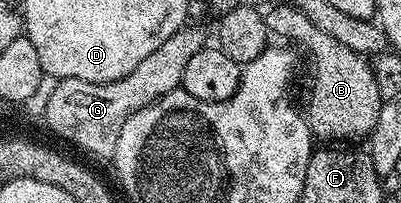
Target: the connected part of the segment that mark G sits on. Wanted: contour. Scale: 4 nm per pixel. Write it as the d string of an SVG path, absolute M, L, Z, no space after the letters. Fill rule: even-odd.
M185 24L184 28L179 29L174 36L166 39L166 43L162 43L162 47L158 47L158 51L154 51L154 55L146 55L146 59L142 59L142 63L138 63L138 67L134 67L134 71L130 71L130 75L126 75L122 79L114 79L110 83L101 85L86 83L82 79L60 79L57 86L54 87L54 91L51 92L50 99L47 100L42 116L43 123L48 124L48 129L54 136L61 137L62 140L69 141L70 144L77 145L78 148L85 149L86 152L93 153L96 157L111 158L116 151L122 123L126 123L126 119L130 119L130 115L142 111L142 107L152 104L162 95L181 88L186 63L190 63L190 59L194 59L194 55L198 55L198 51L205 48L206 45L203 31L192 24Z

